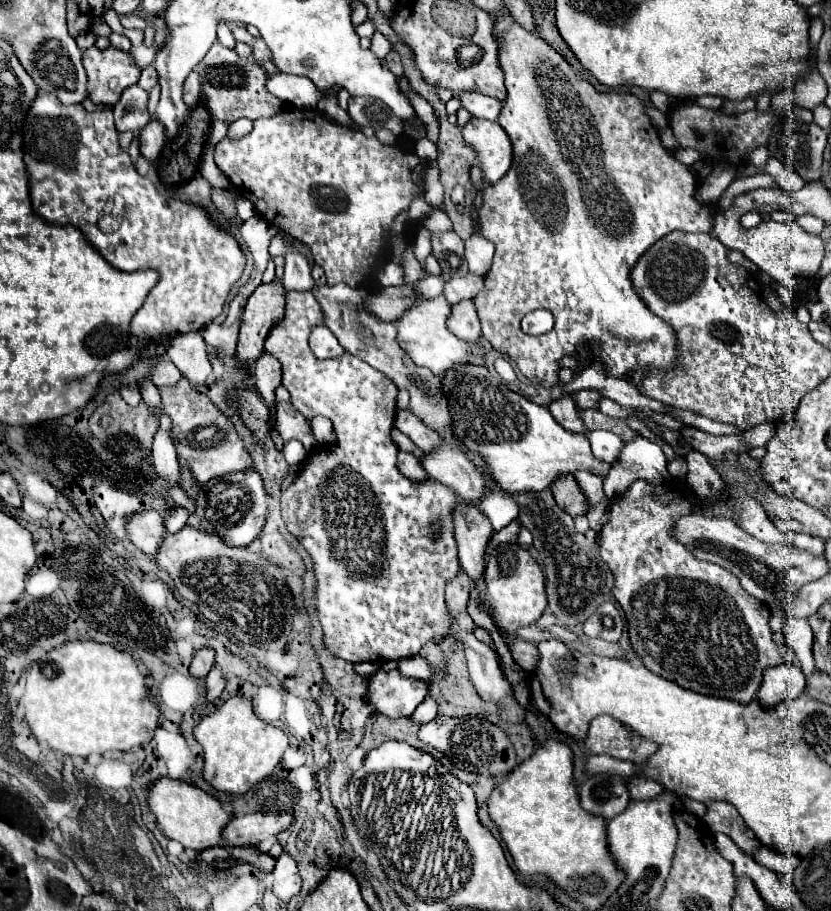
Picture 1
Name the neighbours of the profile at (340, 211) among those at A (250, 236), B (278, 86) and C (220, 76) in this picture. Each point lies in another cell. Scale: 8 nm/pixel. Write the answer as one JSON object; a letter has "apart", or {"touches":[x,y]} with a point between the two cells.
{"A":{"touches":[267,220]},"B":{"touches":[303,108]},"C":{"touches":[270,116]}}

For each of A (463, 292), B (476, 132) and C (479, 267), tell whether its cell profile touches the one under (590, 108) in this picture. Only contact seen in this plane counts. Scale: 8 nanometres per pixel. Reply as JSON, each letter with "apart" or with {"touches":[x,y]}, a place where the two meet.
{"A":{"touches":[481,289]},"B":{"touches":[512,152]},"C":{"touches":[493,250]}}

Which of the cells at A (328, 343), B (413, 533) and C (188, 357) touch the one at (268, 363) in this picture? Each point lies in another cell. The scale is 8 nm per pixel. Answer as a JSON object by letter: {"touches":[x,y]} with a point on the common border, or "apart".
{"A":"apart","B":{"touches":[279,363]},"C":"apart"}

